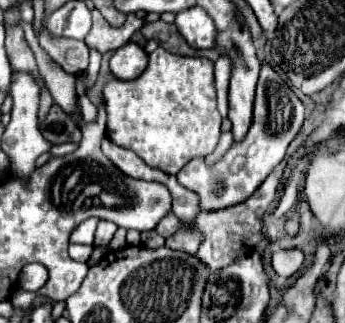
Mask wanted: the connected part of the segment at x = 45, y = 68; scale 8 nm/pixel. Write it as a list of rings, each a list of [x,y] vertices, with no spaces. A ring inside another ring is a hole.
[[[23,19],[19,21],[19,25],[23,27],[23,33],[25,33],[25,39],[37,59],[37,67],[39,67],[39,75],[43,77],[53,101],[69,115],[77,113],[79,105],[77,105],[77,93],[75,93],[75,77],[65,73],[39,45],[37,41],[37,35],[35,35],[35,29],[31,23],[25,23]]]

